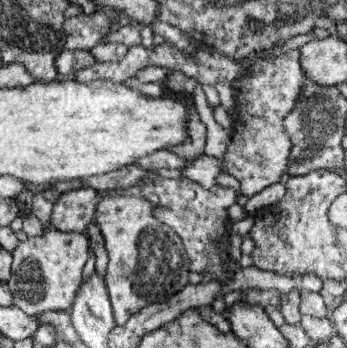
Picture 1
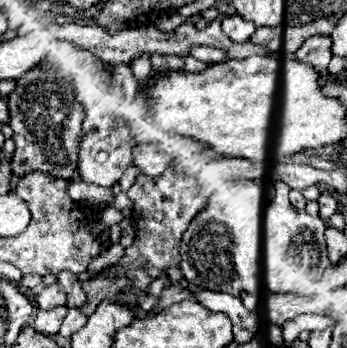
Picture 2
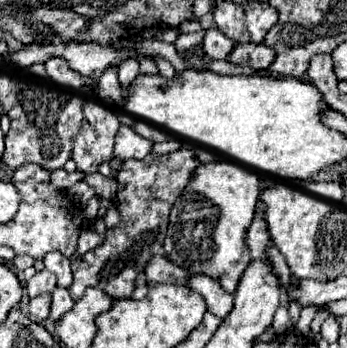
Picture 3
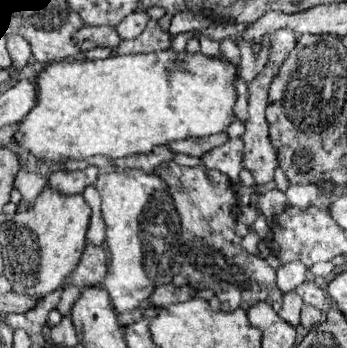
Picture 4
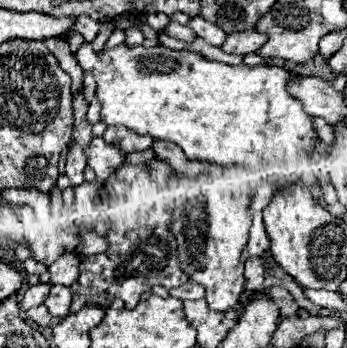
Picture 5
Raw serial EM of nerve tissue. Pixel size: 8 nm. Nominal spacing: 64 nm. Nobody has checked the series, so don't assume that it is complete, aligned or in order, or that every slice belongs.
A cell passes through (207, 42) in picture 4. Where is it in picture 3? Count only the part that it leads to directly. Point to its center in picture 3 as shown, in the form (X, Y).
(129, 72)

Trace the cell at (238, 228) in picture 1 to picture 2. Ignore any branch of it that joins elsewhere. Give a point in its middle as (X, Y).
(110, 217)

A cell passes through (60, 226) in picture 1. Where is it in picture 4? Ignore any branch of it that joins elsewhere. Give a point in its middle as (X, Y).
(75, 182)

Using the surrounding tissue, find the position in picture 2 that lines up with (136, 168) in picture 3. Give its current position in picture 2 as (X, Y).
(146, 184)

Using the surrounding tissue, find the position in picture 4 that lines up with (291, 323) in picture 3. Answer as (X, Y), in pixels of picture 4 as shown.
(57, 336)

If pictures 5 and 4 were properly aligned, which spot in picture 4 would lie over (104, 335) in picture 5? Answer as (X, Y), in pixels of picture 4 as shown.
(251, 338)

